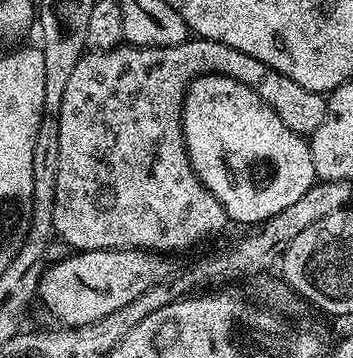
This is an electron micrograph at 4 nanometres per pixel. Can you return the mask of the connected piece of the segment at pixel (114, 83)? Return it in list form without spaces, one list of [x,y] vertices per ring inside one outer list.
[[[189,37],[181,45],[172,47],[132,47],[130,45],[118,45],[107,50],[88,50],[77,61],[73,74],[69,76],[69,82],[65,84],[65,93],[61,97],[61,113],[59,117],[60,133],[58,134],[57,148],[57,175],[56,175],[56,197],[53,205],[53,227],[54,234],[68,248],[75,251],[104,251],[110,247],[140,247],[142,251],[158,251],[160,253],[171,253],[167,251],[183,251],[190,243],[198,241],[202,235],[215,235],[225,224],[223,207],[205,189],[203,182],[195,176],[195,170],[191,164],[190,157],[187,156],[187,146],[183,136],[183,93],[187,90],[192,79],[198,75],[228,75],[253,89],[264,101],[273,108],[299,135],[309,137],[321,125],[321,121],[327,115],[326,98],[318,91],[305,89],[305,85],[297,85],[297,81],[292,81],[290,77],[285,77],[285,73],[277,73],[265,61],[257,61],[257,57],[249,57],[249,53],[241,53],[241,49],[233,49],[221,41],[212,39],[200,39]]]

